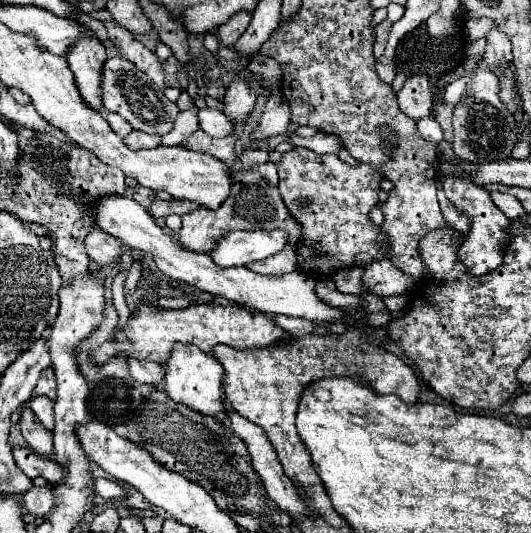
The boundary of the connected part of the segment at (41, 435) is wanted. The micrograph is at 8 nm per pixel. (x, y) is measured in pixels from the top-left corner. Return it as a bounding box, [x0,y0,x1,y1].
[21,408,53,456]

